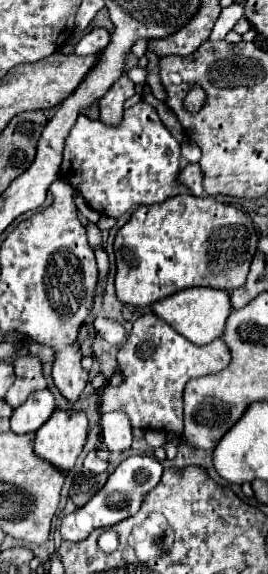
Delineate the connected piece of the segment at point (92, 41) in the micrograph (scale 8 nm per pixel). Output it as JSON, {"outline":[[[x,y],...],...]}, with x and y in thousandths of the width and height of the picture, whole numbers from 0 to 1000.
{"outline":[[[347,51],[340,57],[310,61],[310,68],[287,75],[280,82],[280,96],[362,96],[384,89],[384,82],[399,82],[407,75],[407,57],[392,51]]]}

